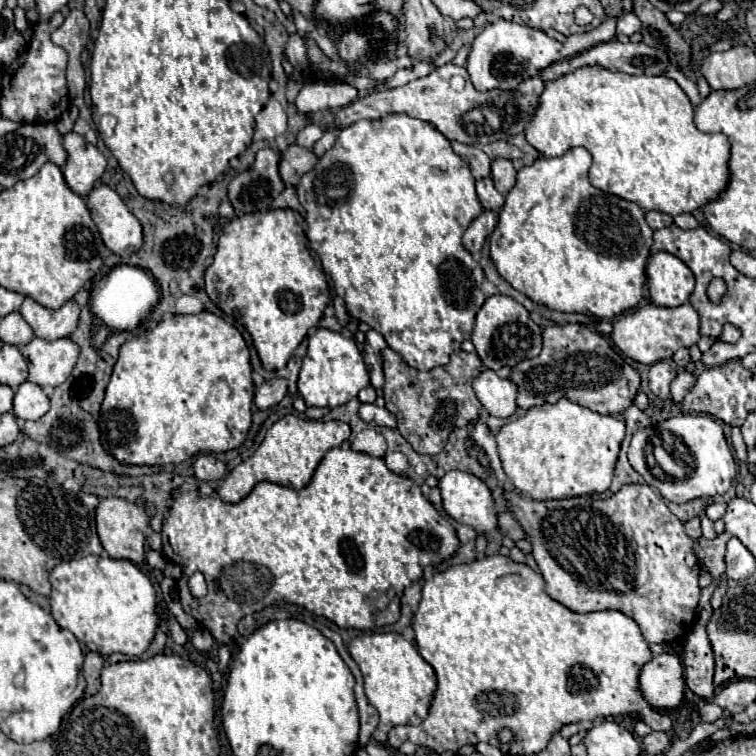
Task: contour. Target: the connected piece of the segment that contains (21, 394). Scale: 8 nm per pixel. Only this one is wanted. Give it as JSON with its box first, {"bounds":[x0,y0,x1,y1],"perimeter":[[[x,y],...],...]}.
{"bounds":[13,382,49,420],"perimeter":[[[23,382],[13,400],[13,412],[17,418],[23,420],[37,420],[49,410],[49,396],[43,392],[43,388],[35,382]]]}

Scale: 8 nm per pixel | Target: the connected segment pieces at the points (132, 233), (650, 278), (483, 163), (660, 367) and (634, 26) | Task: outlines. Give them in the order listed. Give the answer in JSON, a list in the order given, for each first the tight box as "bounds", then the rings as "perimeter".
[{"bounds":[87,184,141,256],"perimeter":[[[97,184],[87,196],[87,206],[105,246],[111,252],[119,256],[129,256],[141,248],[141,224],[115,190],[105,184]]]},{"bounds":[647,252,695,308],"perimeter":[[[669,252],[651,254],[647,264],[647,288],[653,304],[675,308],[689,300],[695,286],[693,272]]]},{"bounds":[451,142,491,178],"perimeter":[[[453,142],[451,146],[461,158],[465,158],[469,162],[469,168],[475,178],[485,178],[491,174],[491,158],[483,150],[479,150],[477,146],[467,146],[467,144],[459,144],[459,142]]]},{"bounds":[649,362,675,398],"perimeter":[[[655,362],[649,370],[649,388],[659,398],[669,398],[669,384],[675,378],[675,368],[667,362]]]},{"bounds":[617,10,641,36],"perimeter":[[[633,10],[627,12],[627,14],[623,14],[623,16],[617,20],[617,34],[631,36],[633,32],[639,32],[639,28],[641,28],[641,22],[639,22],[639,18],[633,14]]]}]

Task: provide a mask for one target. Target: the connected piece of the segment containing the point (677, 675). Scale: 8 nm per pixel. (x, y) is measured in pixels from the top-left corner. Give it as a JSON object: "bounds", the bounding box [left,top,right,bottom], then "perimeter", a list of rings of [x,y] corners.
{"bounds":[639,654,685,710],"perimeter":[[[659,654],[639,672],[639,692],[657,710],[673,710],[685,692],[683,666],[677,654]]]}

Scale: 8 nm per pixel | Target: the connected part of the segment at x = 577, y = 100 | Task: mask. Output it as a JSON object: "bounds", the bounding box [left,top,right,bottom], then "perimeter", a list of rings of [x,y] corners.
{"bounds":[525,66,731,216],"perimeter":[[[593,66],[593,68],[581,68],[581,70],[575,70],[573,74],[567,74],[565,78],[559,78],[557,82],[547,82],[545,84],[545,90],[539,98],[539,110],[537,114],[533,116],[533,122],[529,124],[529,130],[525,130],[525,136],[529,140],[529,144],[539,150],[543,156],[547,158],[553,158],[553,156],[563,156],[567,150],[571,148],[577,148],[577,146],[583,146],[591,152],[593,156],[593,164],[589,168],[589,182],[603,190],[603,192],[609,192],[609,194],[615,194],[623,200],[629,200],[629,202],[635,202],[641,210],[645,212],[663,212],[663,214],[669,214],[669,216],[679,216],[679,214],[691,214],[693,210],[699,210],[703,208],[705,204],[717,200],[729,186],[729,180],[731,180],[731,170],[729,170],[729,156],[731,156],[731,144],[729,144],[729,138],[725,134],[707,134],[707,132],[701,132],[695,122],[693,122],[693,116],[695,116],[695,110],[687,98],[687,94],[681,90],[681,86],[667,78],[667,76],[629,76],[629,74],[617,74],[617,72],[609,72],[601,66]]]}

